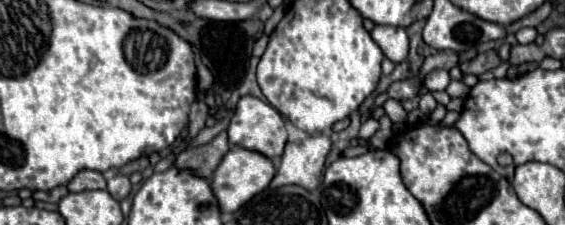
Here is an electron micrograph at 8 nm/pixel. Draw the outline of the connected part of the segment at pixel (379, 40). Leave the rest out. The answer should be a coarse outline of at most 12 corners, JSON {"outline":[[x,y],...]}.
{"outline":[[375,25],[373,41],[385,57],[407,57],[409,37],[403,27]]}

